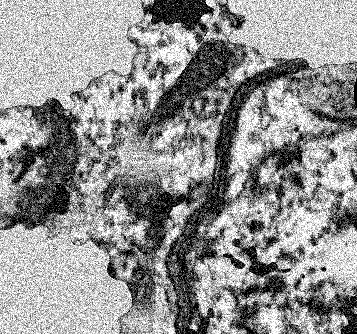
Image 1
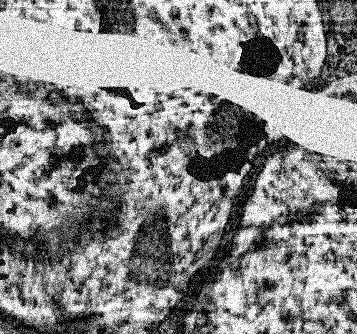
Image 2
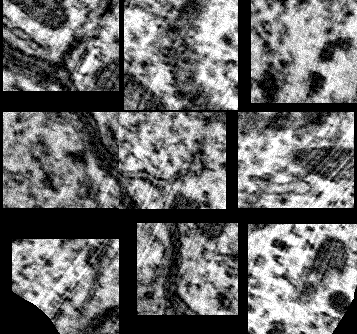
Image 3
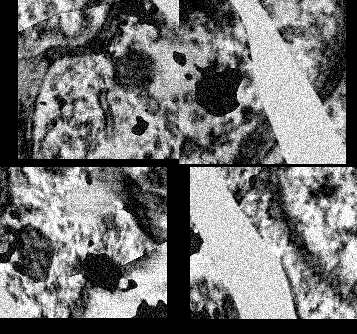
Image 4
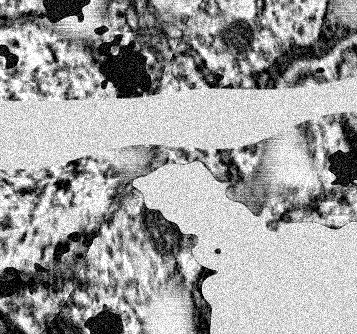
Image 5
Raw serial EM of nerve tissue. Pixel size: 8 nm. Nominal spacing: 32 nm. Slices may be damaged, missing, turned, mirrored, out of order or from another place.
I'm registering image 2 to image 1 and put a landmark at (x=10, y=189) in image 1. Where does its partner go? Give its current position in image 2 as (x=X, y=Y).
(x=29, y=191)

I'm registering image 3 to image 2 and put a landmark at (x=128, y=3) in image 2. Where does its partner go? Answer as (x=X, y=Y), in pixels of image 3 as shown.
(x=323, y=174)

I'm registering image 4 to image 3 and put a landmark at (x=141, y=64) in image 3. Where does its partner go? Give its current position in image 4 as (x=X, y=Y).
(x=66, y=257)

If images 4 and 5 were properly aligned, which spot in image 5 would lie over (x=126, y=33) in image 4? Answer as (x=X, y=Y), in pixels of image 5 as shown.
(x=245, y=76)

